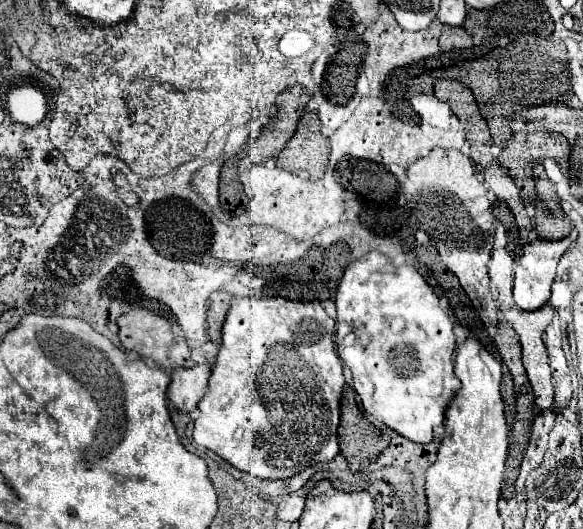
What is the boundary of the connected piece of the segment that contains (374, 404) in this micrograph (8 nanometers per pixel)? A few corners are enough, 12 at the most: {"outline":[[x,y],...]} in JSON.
{"outline":[[370,251],[334,301],[364,409],[430,443],[460,387],[454,325]]}

